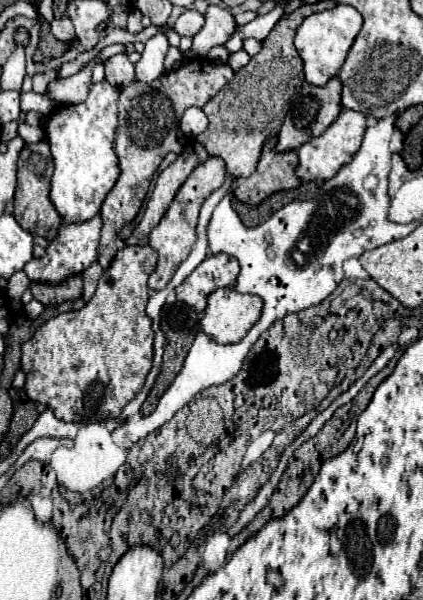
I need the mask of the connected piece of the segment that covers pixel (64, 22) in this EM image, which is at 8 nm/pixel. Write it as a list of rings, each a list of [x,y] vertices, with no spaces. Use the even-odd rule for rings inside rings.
[[[66,18],[54,19],[50,23],[51,33],[63,42],[70,41],[75,37],[74,26],[71,20]]]

